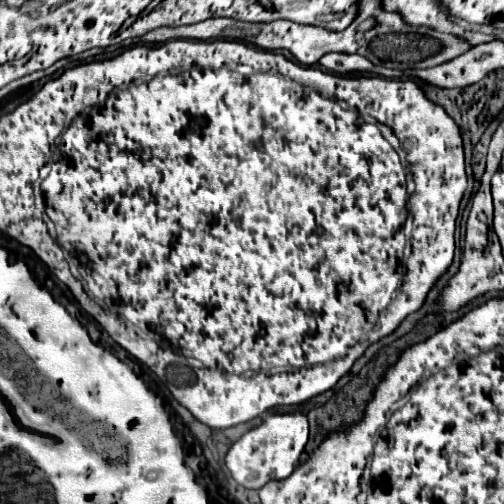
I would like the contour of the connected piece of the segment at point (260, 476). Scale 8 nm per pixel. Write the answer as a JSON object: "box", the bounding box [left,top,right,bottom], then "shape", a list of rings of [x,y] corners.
{"box":[226,412,309,490],"shape":[[[302,412],[269,414],[263,421],[234,442],[226,454],[226,466],[232,472],[232,478],[244,488],[258,490],[270,480],[288,478],[309,440],[309,422],[307,415]]]}

